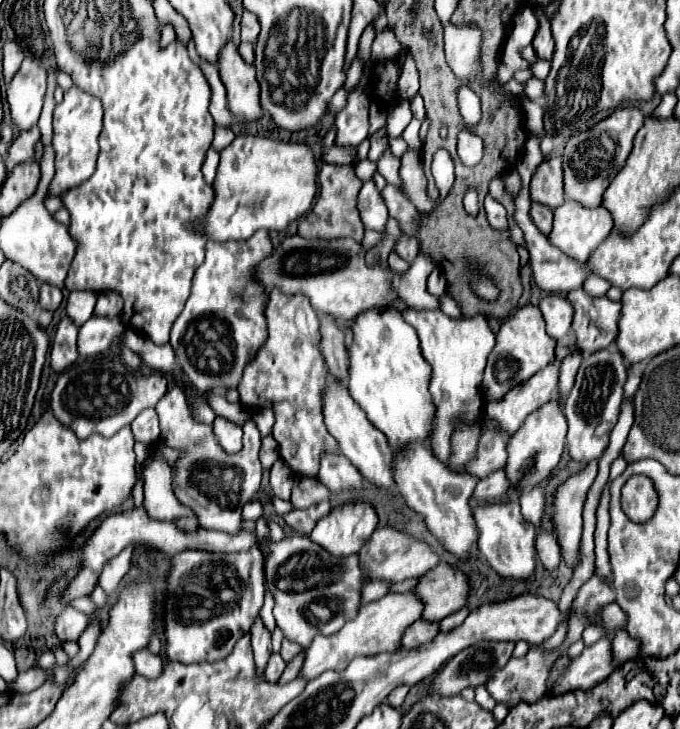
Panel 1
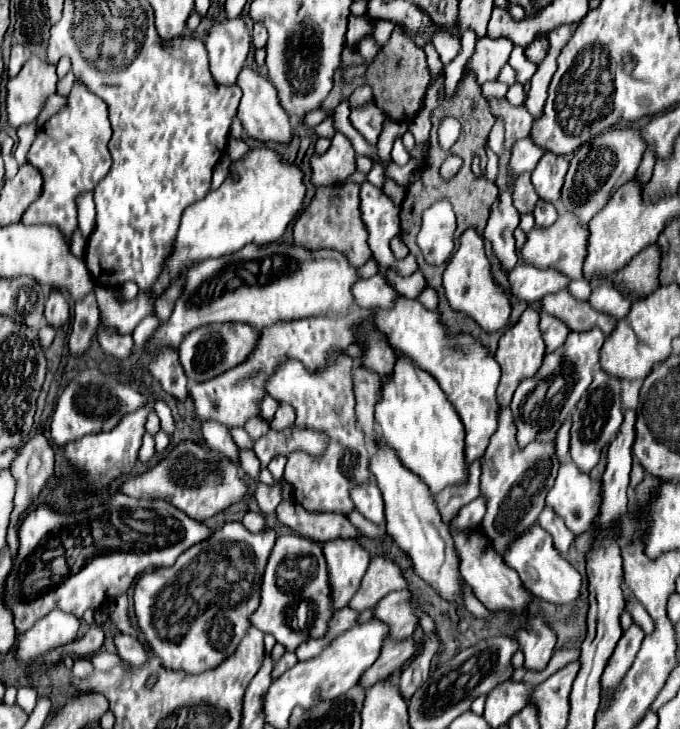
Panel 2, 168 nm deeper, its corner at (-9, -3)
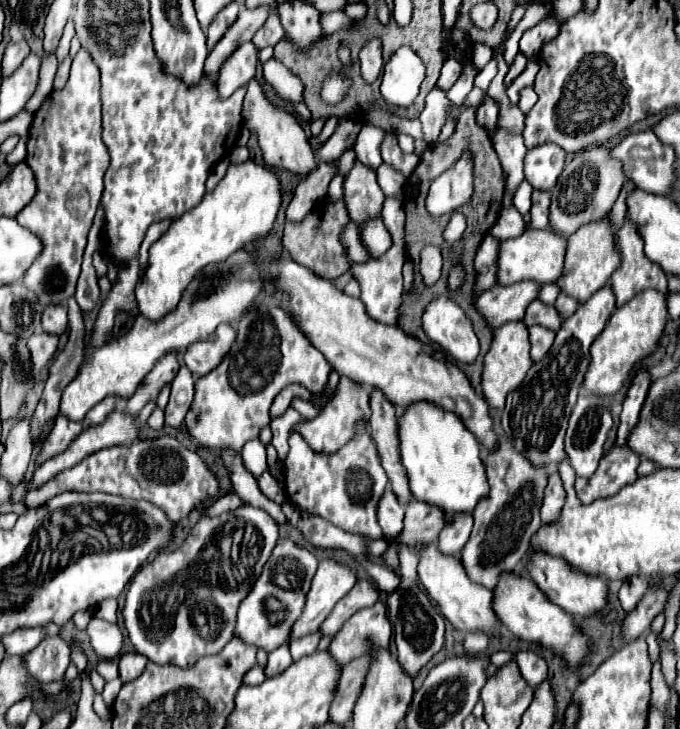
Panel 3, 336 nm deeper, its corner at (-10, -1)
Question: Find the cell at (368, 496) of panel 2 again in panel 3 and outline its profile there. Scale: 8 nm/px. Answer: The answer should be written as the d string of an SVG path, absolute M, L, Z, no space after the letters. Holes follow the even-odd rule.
M387 488L379 502L379 510L377 510L377 518L383 528L385 538L395 538L399 534L399 530L403 530L403 512L405 510L399 504L399 500L395 498L393 490Z

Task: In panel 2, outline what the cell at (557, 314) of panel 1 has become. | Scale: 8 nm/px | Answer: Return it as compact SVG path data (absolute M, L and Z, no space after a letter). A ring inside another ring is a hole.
M540 312L540 330L546 342L546 352L554 352L556 348L560 348L570 334L562 320L554 320L554 316L546 316L546 312Z

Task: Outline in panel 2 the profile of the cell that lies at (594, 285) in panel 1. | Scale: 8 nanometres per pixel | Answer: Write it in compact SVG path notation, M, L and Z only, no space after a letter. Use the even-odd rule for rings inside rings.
M582 278L582 280L570 282L568 292L570 292L572 296L576 296L578 300L588 300L588 298L590 298L590 294L592 294L592 288L590 288L590 284L586 284L586 280Z

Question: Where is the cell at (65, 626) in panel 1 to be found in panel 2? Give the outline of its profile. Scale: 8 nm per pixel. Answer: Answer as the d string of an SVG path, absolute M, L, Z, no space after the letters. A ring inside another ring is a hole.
M60 610L50 612L34 628L18 636L16 656L20 660L34 660L42 656L42 652L52 652L54 648L66 646L78 638L80 620L76 616L64 614Z

